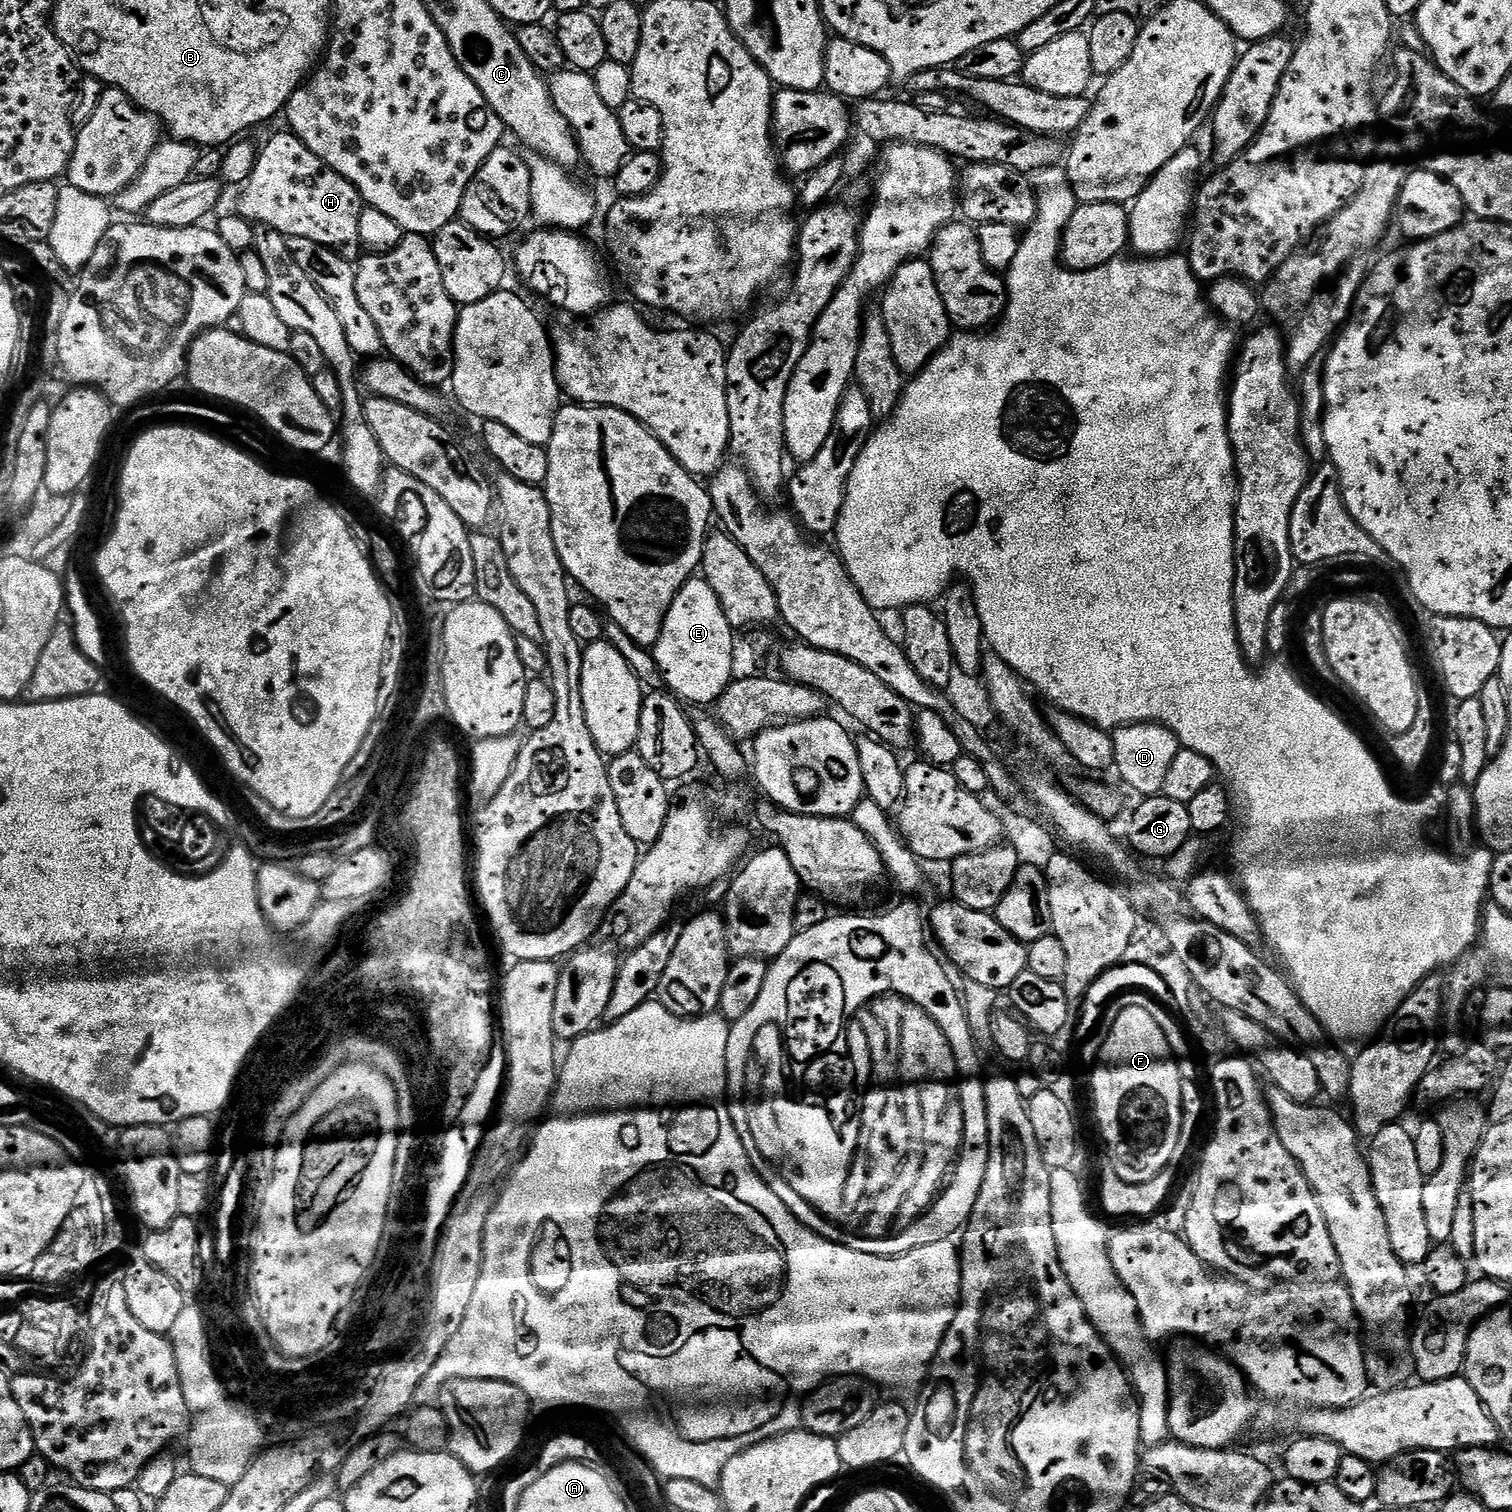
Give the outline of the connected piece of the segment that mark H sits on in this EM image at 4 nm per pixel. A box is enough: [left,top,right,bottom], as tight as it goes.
[239,130,366,262]

